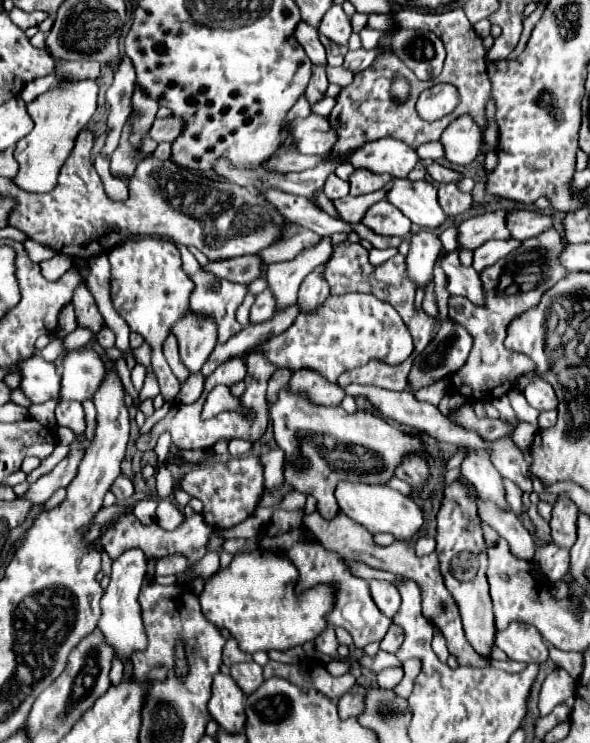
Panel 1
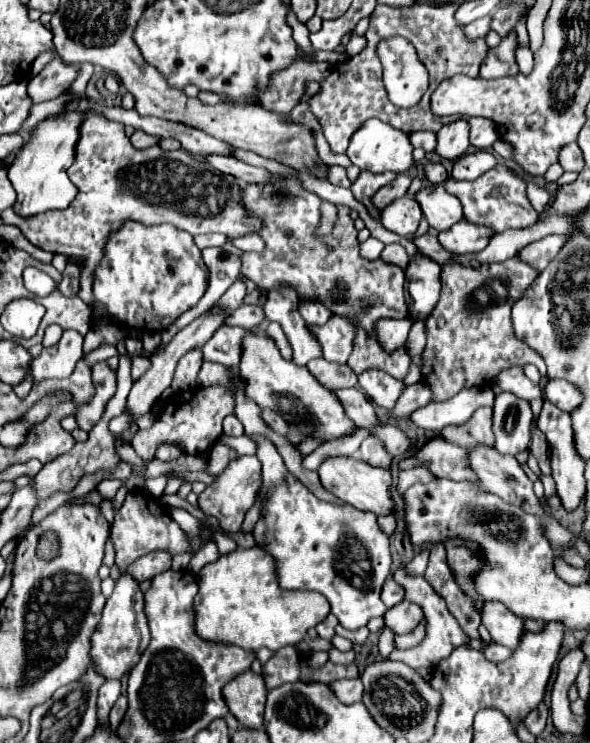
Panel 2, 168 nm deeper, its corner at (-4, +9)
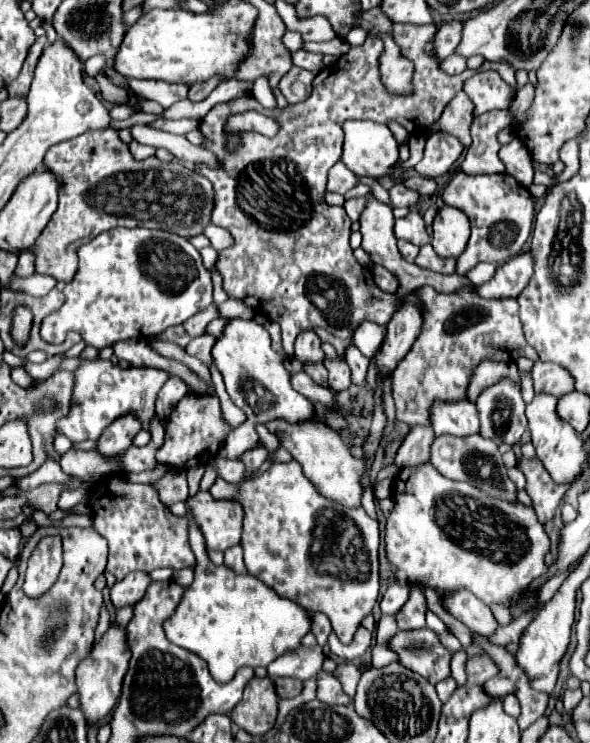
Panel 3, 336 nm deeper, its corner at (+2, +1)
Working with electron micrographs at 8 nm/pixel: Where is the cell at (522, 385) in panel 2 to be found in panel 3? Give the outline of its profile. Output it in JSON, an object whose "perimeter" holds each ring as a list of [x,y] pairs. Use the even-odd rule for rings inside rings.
{"perimeter":[[[484,360],[480,364],[476,364],[472,368],[472,380],[468,382],[468,400],[470,402],[476,402],[478,394],[496,384],[500,378],[512,378],[514,382],[520,382],[520,374],[518,374],[518,368],[514,362],[510,364],[502,364],[502,362],[490,362],[490,360]]]}

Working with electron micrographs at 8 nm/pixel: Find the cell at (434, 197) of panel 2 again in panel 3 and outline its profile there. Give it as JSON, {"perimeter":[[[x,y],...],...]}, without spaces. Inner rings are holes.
{"perimeter":[[[442,206],[432,228],[432,246],[438,256],[458,258],[466,250],[470,238],[470,222],[464,212]]]}

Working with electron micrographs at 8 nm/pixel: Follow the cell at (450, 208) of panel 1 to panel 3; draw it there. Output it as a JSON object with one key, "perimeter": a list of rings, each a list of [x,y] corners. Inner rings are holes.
{"perimeter":[[[456,172],[456,176],[444,188],[442,200],[444,204],[462,210],[472,224],[468,250],[456,260],[456,274],[460,276],[466,276],[468,270],[478,262],[492,262],[496,266],[502,266],[510,258],[518,256],[530,238],[534,220],[532,196],[508,174],[470,176],[464,172]]]}

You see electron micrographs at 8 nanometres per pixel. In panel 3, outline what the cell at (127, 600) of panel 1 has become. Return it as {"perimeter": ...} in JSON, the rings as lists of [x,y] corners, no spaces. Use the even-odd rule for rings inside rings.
{"perimeter":[[[112,624],[104,638],[94,644],[92,656],[88,656],[78,668],[76,668],[76,684],[78,684],[78,696],[80,696],[80,710],[86,718],[88,724],[96,724],[110,716],[114,706],[118,704],[120,698],[120,688],[122,688],[122,678],[128,670],[128,660],[130,660],[130,650],[126,642],[124,628],[118,628]]]}

